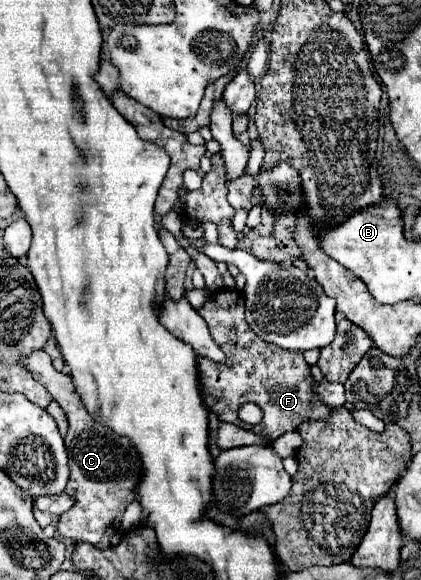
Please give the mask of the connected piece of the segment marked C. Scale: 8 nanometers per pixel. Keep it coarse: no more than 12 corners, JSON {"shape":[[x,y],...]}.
{"shape":[[45,350],[19,362],[63,408],[71,510],[57,532],[99,550],[135,500],[129,440],[85,412]]}

